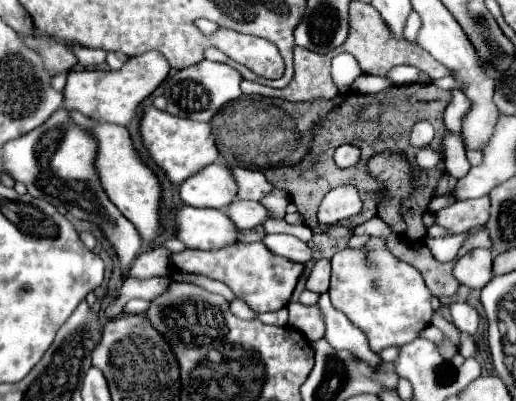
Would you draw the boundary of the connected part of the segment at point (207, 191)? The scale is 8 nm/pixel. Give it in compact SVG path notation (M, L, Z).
M214 162L196 176L180 184L180 198L184 204L198 208L226 208L234 202L238 188L226 164Z

